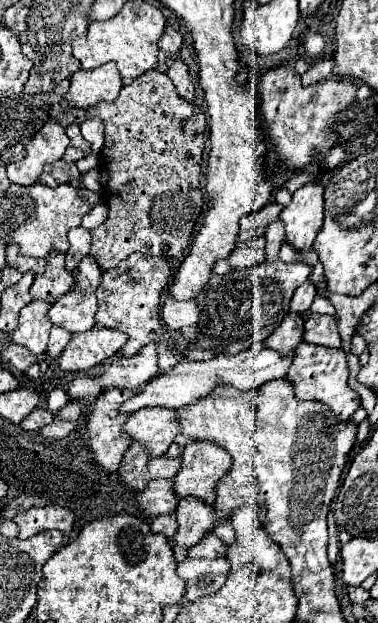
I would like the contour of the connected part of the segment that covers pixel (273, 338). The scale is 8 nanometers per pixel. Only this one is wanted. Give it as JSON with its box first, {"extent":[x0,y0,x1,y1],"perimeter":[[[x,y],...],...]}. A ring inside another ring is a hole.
{"extent":[268,313,304,353],"perimeter":[[[287,313],[283,323],[268,337],[268,347],[281,353],[295,349],[303,341],[304,324],[301,315]]]}

